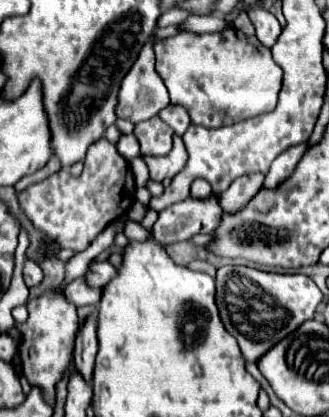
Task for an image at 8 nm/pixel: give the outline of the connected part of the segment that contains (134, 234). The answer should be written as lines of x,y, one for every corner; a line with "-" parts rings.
129,222
129,224
124,228
124,234
127,234
129,240
135,240
135,242
141,242
141,240
145,242
145,240
149,238
147,230
143,230
137,222

